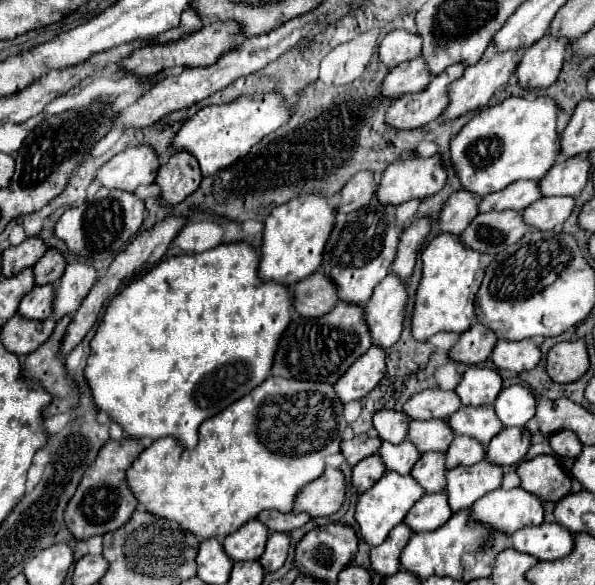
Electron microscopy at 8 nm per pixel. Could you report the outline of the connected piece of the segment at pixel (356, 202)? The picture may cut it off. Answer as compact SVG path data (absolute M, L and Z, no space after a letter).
M358 172L358 176L354 176L346 188L342 188L338 212L354 212L368 204L376 194L376 186L374 172Z

